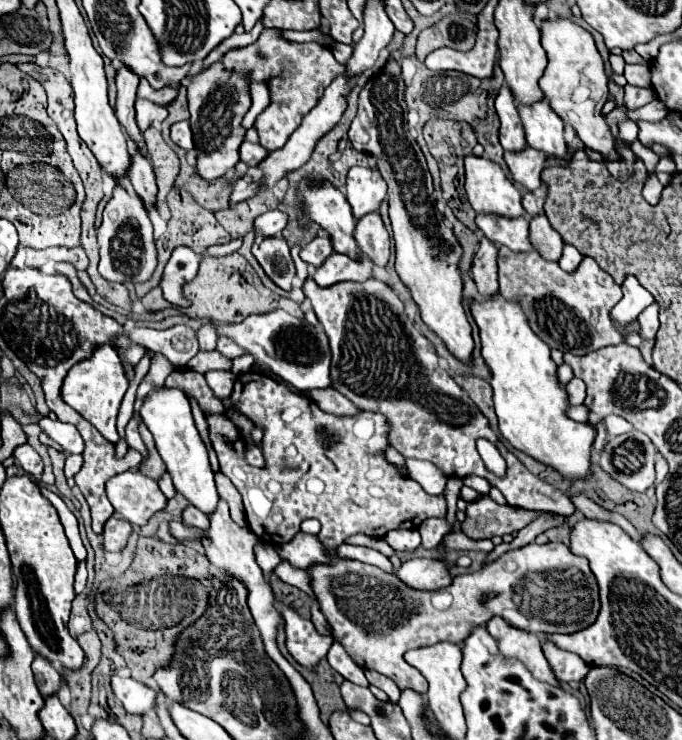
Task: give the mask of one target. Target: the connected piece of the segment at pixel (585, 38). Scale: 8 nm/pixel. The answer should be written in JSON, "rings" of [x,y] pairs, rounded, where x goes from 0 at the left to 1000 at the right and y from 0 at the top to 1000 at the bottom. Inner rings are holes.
{"rings":[[[799,26],[793,31],[793,61],[805,80],[802,93],[790,107],[790,118],[796,120],[799,134],[826,164],[840,169],[849,188],[864,201],[881,207],[890,215],[905,215],[896,177],[887,158],[881,155],[881,145],[893,131],[893,107],[887,101],[884,80],[872,64],[870,47],[834,26]]]}

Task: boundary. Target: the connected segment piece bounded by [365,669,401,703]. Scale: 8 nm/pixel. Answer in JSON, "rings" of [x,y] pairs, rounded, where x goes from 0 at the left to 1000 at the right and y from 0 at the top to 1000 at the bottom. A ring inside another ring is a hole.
{"rings":[[[535,904],[535,915],[538,915],[538,920],[541,920],[544,926],[550,926],[550,928],[562,931],[562,934],[570,939],[570,945],[573,945],[576,950],[582,950],[582,947],[585,947],[588,934],[585,934],[585,928],[582,928],[570,915],[565,915],[565,912],[553,909],[553,907],[541,907],[541,904]]]}

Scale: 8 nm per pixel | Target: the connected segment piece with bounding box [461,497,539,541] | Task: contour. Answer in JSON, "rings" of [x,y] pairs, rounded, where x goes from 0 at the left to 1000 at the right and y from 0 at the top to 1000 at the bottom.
{"rings":[[[708,672],[699,680],[685,682],[685,701],[676,707],[676,715],[694,731],[720,728],[726,723],[738,726],[743,720],[767,715],[784,696],[790,693],[746,682],[729,682],[720,672]]]}

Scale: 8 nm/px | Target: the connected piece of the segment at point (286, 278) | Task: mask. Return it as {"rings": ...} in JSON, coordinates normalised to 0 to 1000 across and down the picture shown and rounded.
{"rings":[[[415,320],[406,323],[377,323],[371,331],[371,345],[391,369],[391,374],[415,393],[430,391],[433,358],[424,345],[424,331]]]}

